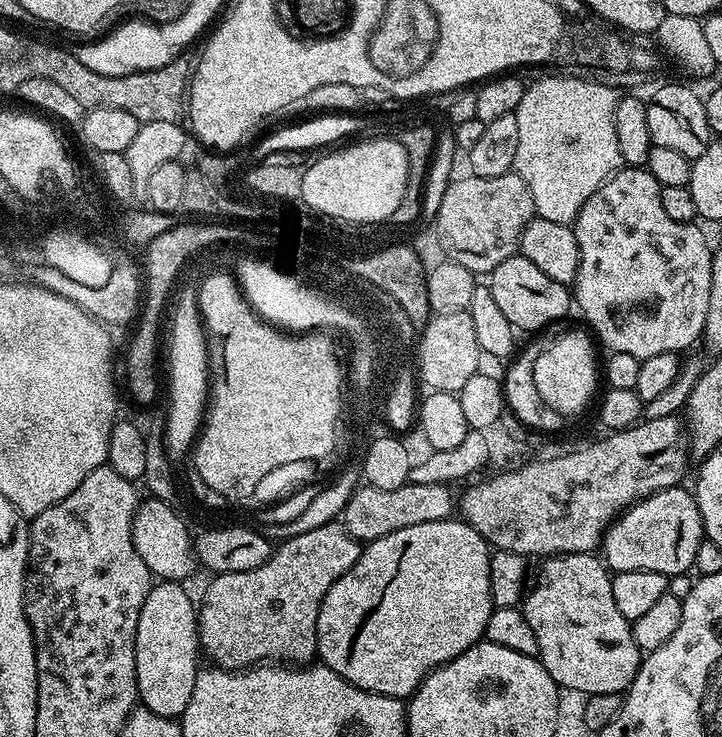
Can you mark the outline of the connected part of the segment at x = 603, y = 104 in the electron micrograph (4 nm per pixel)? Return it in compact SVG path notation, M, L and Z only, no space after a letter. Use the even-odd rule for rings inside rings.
M544 74L540 78L541 80L536 80L533 84L529 83L525 87L524 93L522 94L522 102L518 102L515 110L516 117L518 118L518 154L516 155L516 167L514 171L520 175L522 182L526 182L526 186L530 186L530 194L534 198L534 206L536 207L536 216L539 219L571 225L575 221L576 215L582 210L586 198L590 198L590 194L594 194L594 190L598 190L603 186L615 172L620 171L624 164L622 150L618 150L618 134L614 131L614 110L618 106L621 93L607 86L582 82L579 78L564 78L559 74L555 76Z

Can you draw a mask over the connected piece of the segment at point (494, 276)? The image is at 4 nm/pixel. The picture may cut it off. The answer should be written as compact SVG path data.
M517 254L506 258L506 262L502 262L491 272L490 280L494 302L498 302L502 314L506 314L513 328L521 333L539 333L552 326L555 320L562 319L568 311L573 311L574 296L569 285L554 282L554 278L542 274L542 270L538 270L538 266L534 266L534 262L530 262L530 258L525 256Z

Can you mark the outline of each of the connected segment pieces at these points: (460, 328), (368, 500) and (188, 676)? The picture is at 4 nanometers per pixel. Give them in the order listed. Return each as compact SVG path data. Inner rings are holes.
M468 312L433 315L424 325L418 340L418 376L433 392L458 394L470 378L481 371L482 353L474 334L474 322Z
M403 484L398 486L398 490L378 490L360 486L346 502L342 513L342 523L344 528L355 540L367 542L377 540L386 534L394 534L394 530L406 530L406 526L422 526L422 522L438 522L439 520L449 519L457 507L458 500L454 495L453 489L446 484Z
M180 582L153 583L142 614L138 614L136 631L136 690L143 707L162 718L176 720L189 705L195 678L201 667L198 608Z

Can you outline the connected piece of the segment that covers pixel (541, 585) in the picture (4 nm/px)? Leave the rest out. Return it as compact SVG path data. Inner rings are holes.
M579 552L550 556L541 564L544 565L540 568L540 581L527 589L522 601L524 617L538 642L540 667L545 668L561 689L573 688L584 692L585 697L627 692L640 669L642 653L634 642L632 621L627 620L614 603L612 576L603 559L591 552Z

